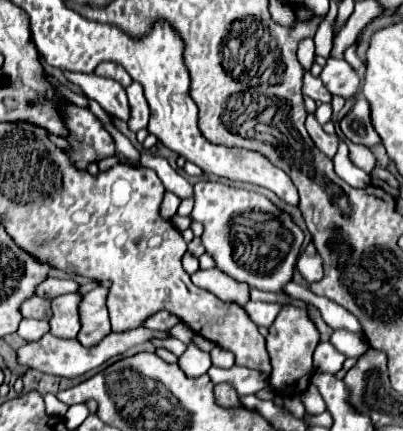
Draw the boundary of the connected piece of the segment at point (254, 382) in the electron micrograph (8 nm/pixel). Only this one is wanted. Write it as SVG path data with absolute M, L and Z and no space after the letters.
M215 366L207 372L209 378L217 384L217 378L225 378L225 382L229 382L231 386L235 386L235 390L239 394L255 394L261 388L265 388L269 384L269 376L251 368L241 368L241 366L233 366L229 370L217 370Z

